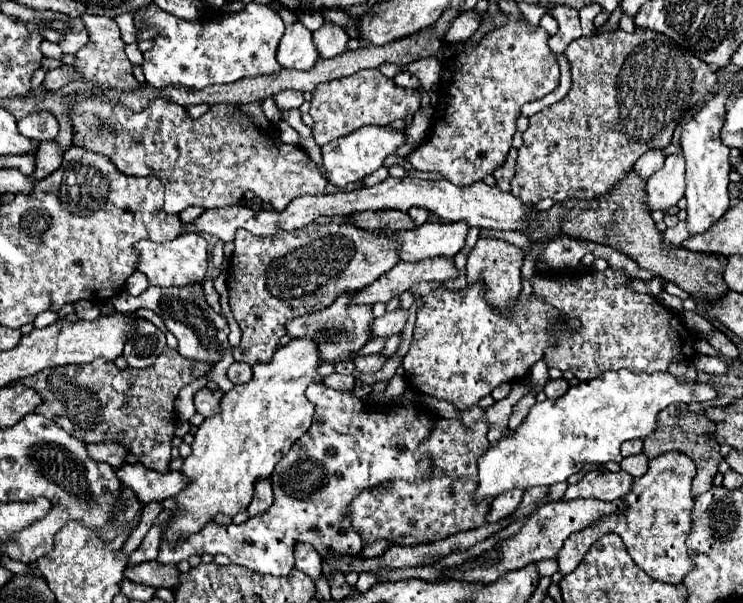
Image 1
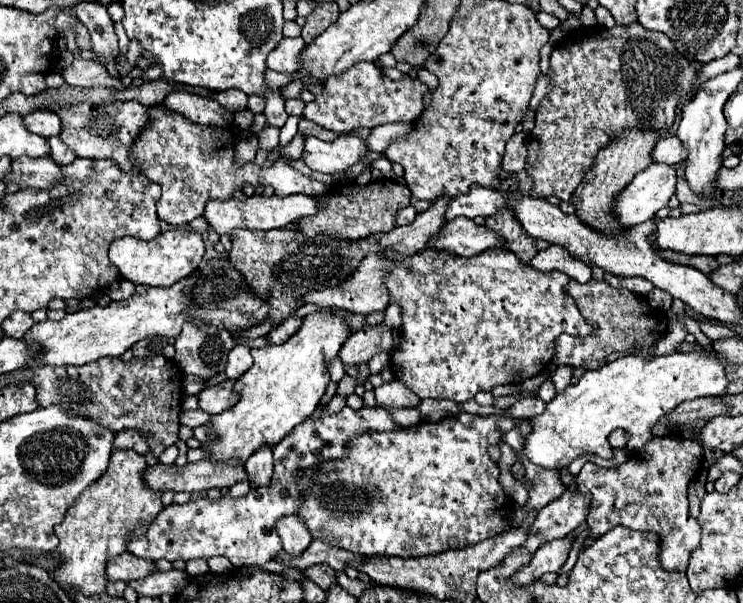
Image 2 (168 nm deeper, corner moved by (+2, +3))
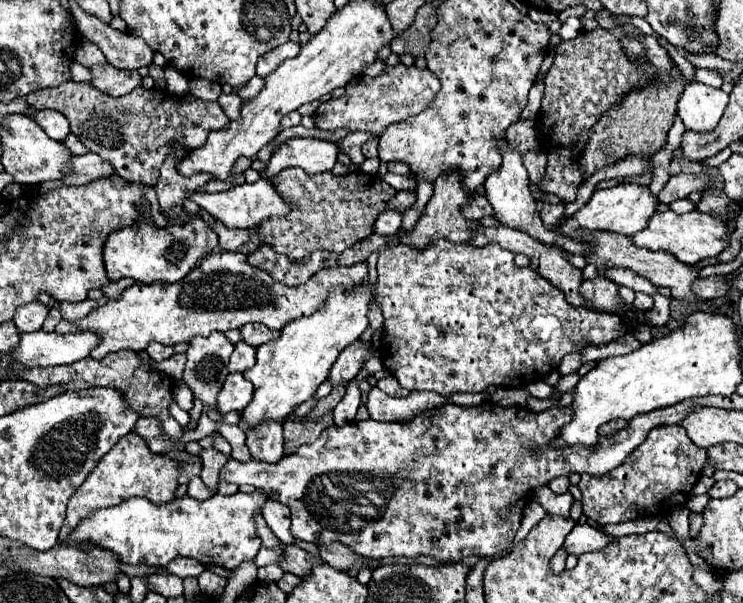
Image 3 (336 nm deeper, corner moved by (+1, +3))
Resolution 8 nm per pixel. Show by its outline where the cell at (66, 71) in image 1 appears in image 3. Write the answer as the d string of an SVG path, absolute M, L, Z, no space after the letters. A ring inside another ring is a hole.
M111 64L91 66L89 84L109 96L125 96L139 86L141 76L135 70L117 70Z

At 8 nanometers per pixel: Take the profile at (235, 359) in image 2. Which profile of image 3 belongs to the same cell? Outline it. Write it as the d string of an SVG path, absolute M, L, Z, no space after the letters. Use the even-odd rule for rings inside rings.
M247 342L235 344L235 350L231 354L229 362L229 372L245 372L255 364L255 348L249 346Z

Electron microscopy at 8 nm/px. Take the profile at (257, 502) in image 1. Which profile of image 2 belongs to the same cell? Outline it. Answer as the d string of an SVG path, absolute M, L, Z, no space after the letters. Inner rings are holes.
M262 446L262 450L258 450L258 454L252 454L246 460L244 468L250 476L252 486L268 486L270 478L272 478L272 470L274 470L270 446Z

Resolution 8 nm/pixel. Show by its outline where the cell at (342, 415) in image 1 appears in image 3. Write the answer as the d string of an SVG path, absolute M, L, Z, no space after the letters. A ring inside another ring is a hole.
M259 488L251 494L215 494L207 500L185 496L163 506L155 506L147 502L147 498L129 498L119 506L97 510L95 516L83 520L77 530L73 530L71 538L109 548L125 564L167 566L173 558L185 556L201 564L219 564L233 570L241 562L253 560L261 548L255 516L263 510L267 498L271 498L271 494Z

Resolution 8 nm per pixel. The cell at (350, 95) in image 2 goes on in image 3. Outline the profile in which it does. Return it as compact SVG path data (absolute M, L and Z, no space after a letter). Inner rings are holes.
M397 64L397 66L389 66L377 78L371 78L371 76L353 78L345 86L345 94L341 98L331 98L323 102L315 110L313 118L315 118L315 126L321 130L347 128L353 132L363 130L363 132L381 134L389 124L407 120L423 112L435 100L437 92L439 92L439 80L429 70Z

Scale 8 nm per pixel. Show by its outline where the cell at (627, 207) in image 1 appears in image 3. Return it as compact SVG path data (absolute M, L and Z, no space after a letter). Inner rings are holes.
M673 70L673 76L669 80L657 80L655 84L645 86L643 90L635 90L627 94L627 98L623 98L619 106L605 112L599 122L591 128L589 142L583 154L579 156L579 164L585 176L593 176L597 170L611 166L625 156L643 156L651 160L651 156L667 144L667 132L673 126L677 100L683 92L683 86L685 78L679 70Z

